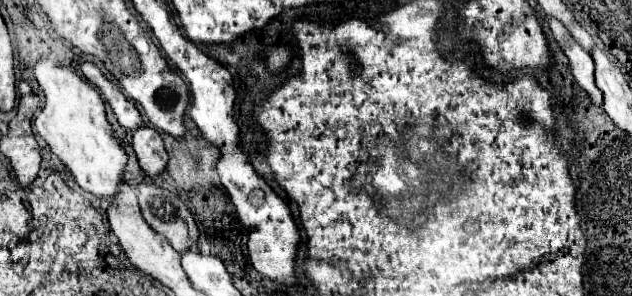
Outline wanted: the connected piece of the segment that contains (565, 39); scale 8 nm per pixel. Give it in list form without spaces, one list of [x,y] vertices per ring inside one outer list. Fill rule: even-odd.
[[[547,18],[549,20],[549,28],[553,32],[553,38],[559,42],[561,50],[565,52],[565,56],[569,58],[569,66],[571,72],[577,80],[577,84],[591,96],[593,104],[601,106],[603,102],[603,94],[601,90],[595,86],[595,78],[593,78],[593,58],[589,56],[589,52],[585,52],[575,40],[573,36],[567,32],[567,28],[557,20],[557,18]]]

